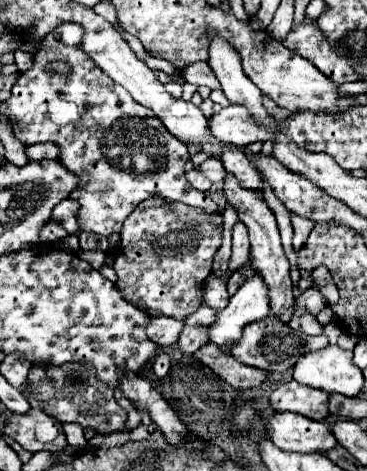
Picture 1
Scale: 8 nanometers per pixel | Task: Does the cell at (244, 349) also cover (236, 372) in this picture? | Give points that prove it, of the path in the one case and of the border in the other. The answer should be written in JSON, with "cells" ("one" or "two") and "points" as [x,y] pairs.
{"cells":"two","points":[[229,352],[235,359],[238,359],[241,363],[244,363],[245,365],[250,365],[251,367],[256,367],[257,369],[264,369],[269,373]]}

